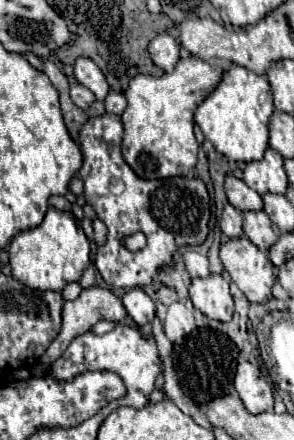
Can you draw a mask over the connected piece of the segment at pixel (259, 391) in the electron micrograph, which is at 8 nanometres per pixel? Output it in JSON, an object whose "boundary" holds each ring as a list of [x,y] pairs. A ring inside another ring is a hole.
{"boundary":[[[239,362],[235,372],[235,390],[251,414],[273,408],[273,384],[251,362]]]}

